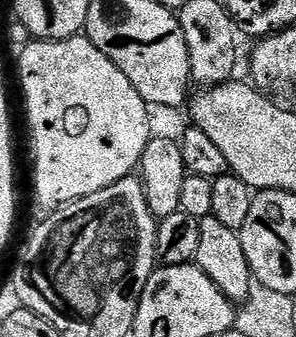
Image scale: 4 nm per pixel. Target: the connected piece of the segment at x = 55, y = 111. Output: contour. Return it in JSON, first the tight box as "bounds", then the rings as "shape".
{"bounds":[19,35,151,210],"shape":[[[78,35],[68,37],[65,41],[43,41],[33,39],[27,51],[23,52],[19,58],[21,65],[21,89],[25,92],[25,113],[29,116],[29,137],[33,140],[33,193],[37,196],[37,201],[45,209],[60,210],[62,205],[70,205],[73,201],[83,199],[87,195],[95,195],[95,191],[103,191],[103,187],[111,187],[111,183],[119,183],[119,179],[130,176],[140,166],[141,156],[147,147],[151,130],[149,130],[150,106],[146,105],[145,100],[131,87],[131,79],[89,42],[88,37]]]}

